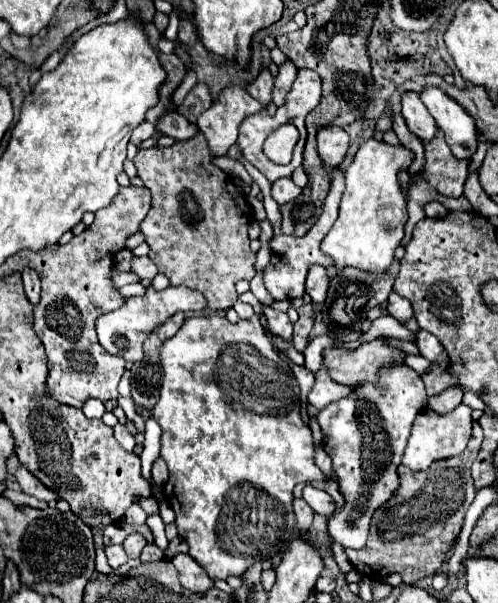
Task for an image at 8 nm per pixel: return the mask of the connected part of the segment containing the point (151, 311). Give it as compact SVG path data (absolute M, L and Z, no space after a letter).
M148 285L144 295L128 297L120 309L98 317L98 321L96 321L98 341L108 353L122 357L128 363L136 363L136 361L142 361L142 343L146 341L148 333L156 325L166 321L176 311L202 311L204 307L206 307L204 295L200 295L194 289L180 285L180 287L168 287L164 291L156 291L152 285Z

